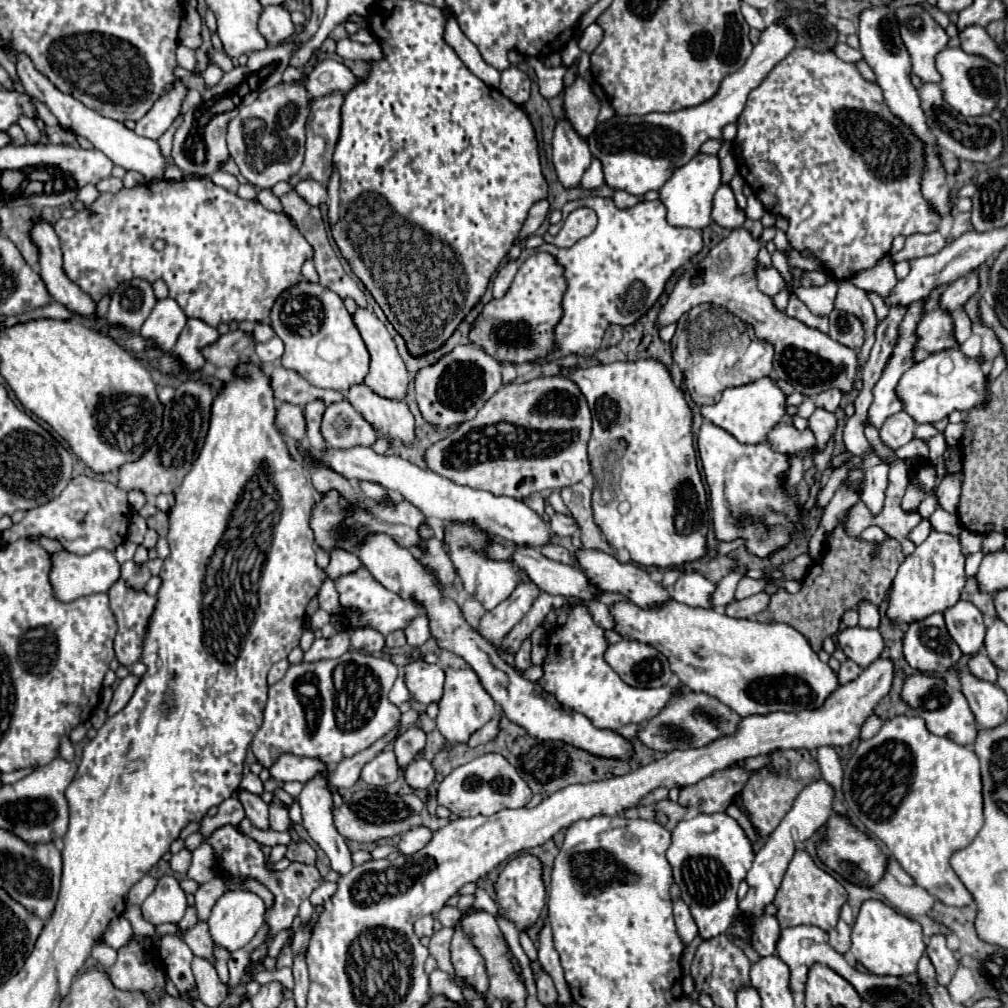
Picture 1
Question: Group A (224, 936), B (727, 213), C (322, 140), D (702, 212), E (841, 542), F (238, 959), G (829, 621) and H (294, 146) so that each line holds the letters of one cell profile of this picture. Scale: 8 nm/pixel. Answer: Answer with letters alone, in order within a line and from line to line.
A
B
C
D
E G
F
H

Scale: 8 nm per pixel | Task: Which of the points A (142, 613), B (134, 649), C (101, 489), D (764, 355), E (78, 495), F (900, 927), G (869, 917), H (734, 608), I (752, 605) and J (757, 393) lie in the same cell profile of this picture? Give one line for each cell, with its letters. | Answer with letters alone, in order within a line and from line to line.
A B
C E
D
F G
H I
J

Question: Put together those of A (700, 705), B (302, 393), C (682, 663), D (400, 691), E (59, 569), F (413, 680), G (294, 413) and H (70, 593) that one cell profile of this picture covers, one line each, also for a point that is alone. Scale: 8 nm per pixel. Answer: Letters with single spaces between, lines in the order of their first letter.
A
B
C
D
E H
F
G

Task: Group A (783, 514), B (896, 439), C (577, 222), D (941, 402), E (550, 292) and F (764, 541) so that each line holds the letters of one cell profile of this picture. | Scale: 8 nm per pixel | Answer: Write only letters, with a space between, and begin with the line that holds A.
A F
B
C
D
E

